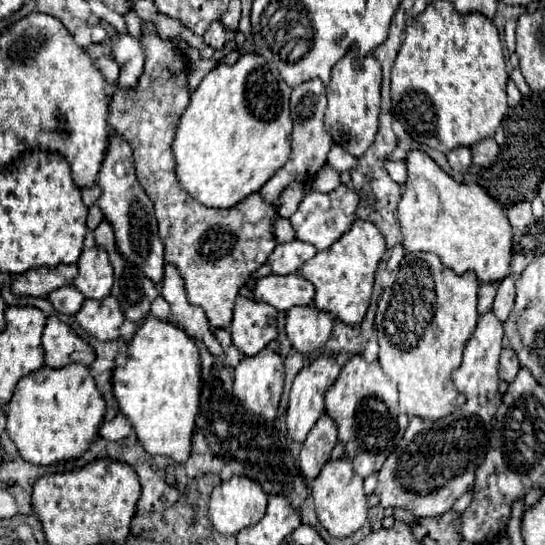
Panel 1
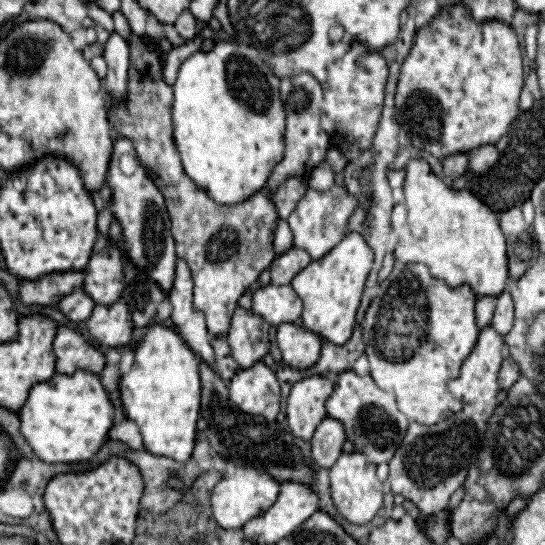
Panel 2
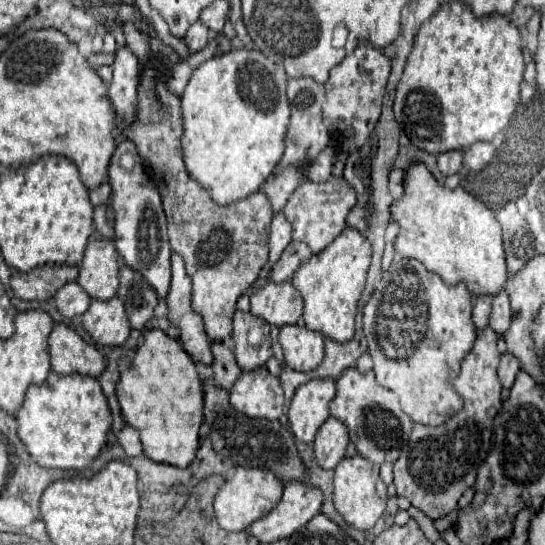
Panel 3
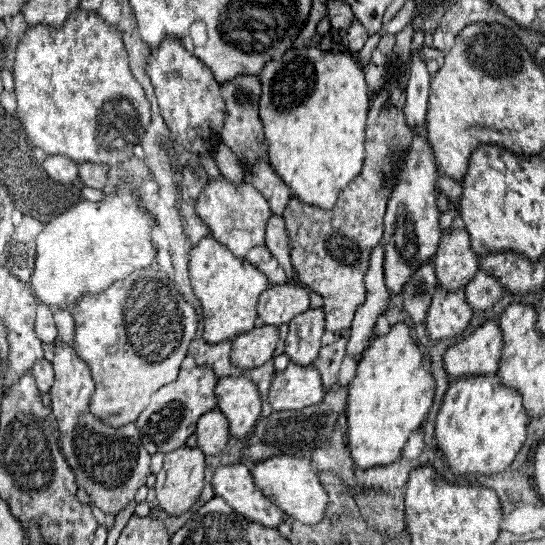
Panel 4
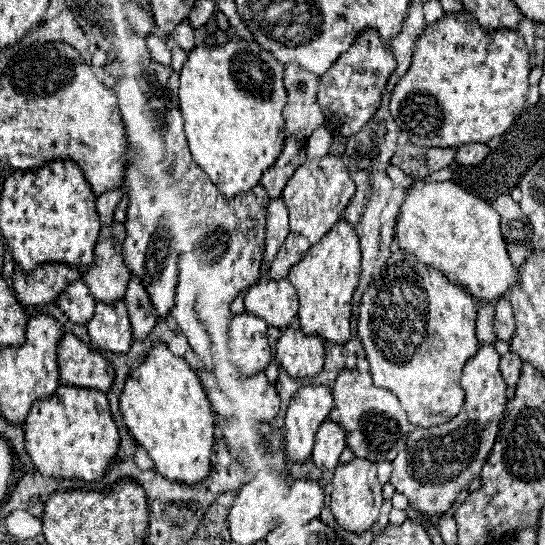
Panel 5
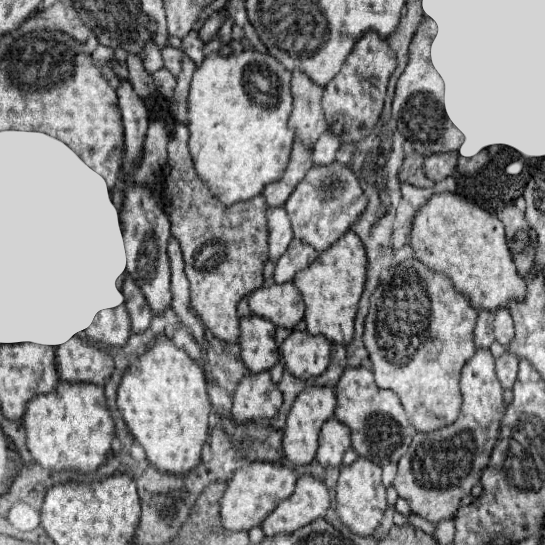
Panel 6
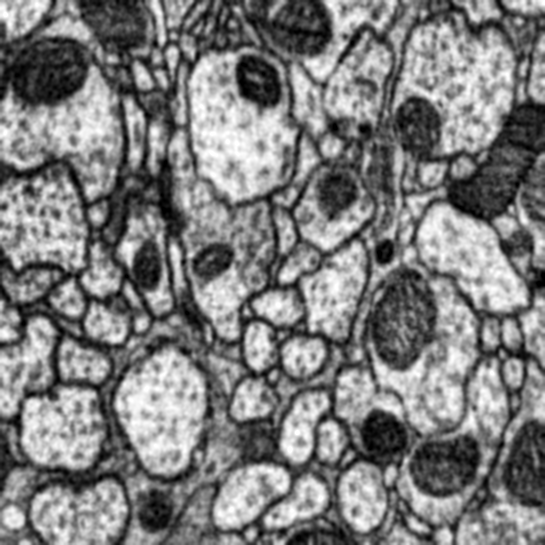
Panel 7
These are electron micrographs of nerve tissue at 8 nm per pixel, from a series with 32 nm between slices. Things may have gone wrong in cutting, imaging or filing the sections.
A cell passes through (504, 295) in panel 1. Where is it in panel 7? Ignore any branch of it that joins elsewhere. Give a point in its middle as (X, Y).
(513, 338)

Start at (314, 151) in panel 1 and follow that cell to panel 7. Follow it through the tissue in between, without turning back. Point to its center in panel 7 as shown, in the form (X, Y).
(307, 95)

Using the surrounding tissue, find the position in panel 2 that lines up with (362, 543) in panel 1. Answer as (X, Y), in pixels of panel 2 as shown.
(376, 528)

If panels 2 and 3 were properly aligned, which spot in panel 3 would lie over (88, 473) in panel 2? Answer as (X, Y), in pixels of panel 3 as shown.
(86, 478)

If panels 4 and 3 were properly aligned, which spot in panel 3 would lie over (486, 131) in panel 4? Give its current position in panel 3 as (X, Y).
(54, 142)

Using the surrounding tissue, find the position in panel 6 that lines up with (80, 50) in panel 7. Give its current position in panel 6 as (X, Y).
(73, 43)

